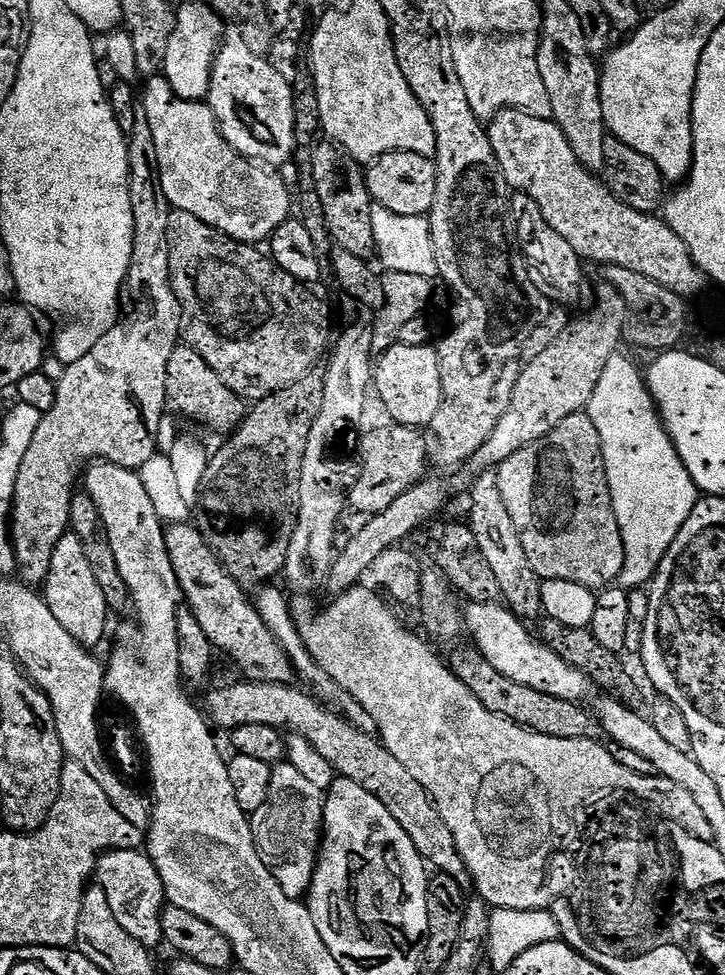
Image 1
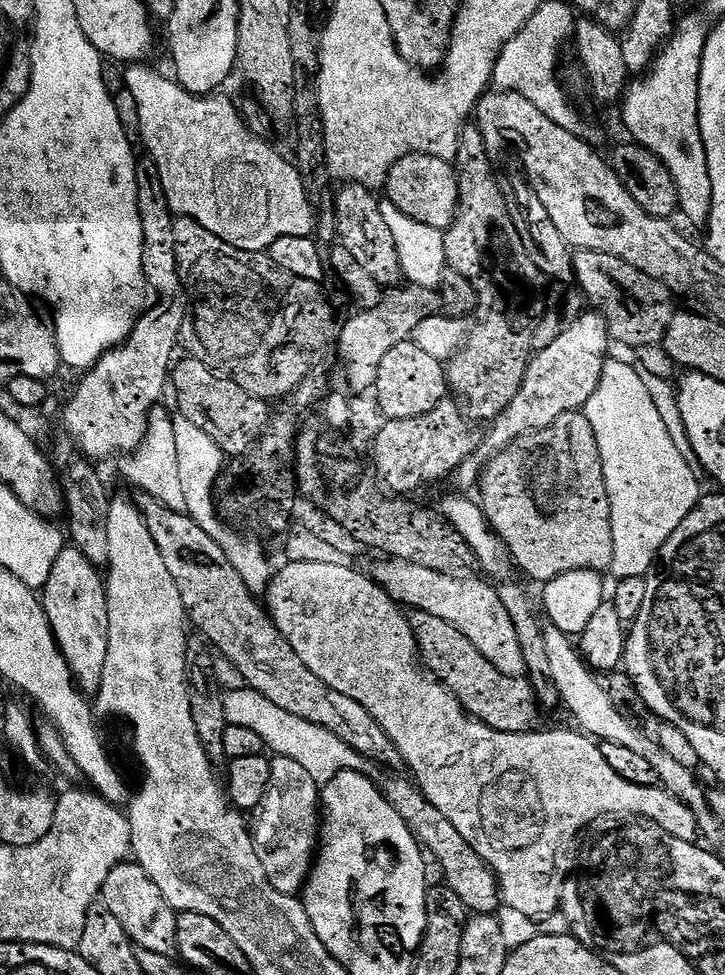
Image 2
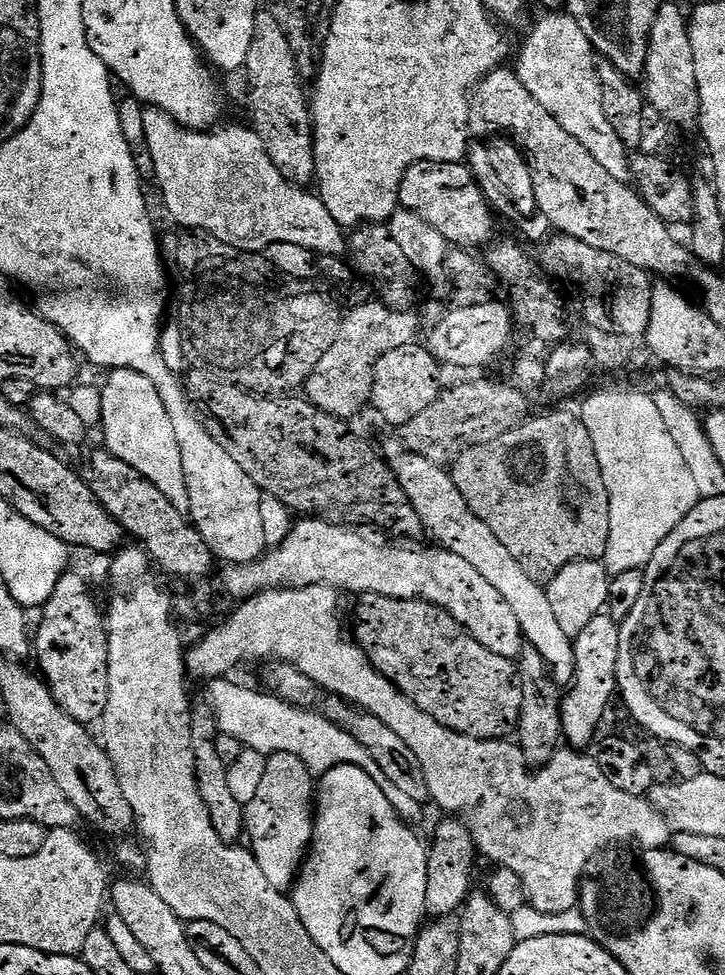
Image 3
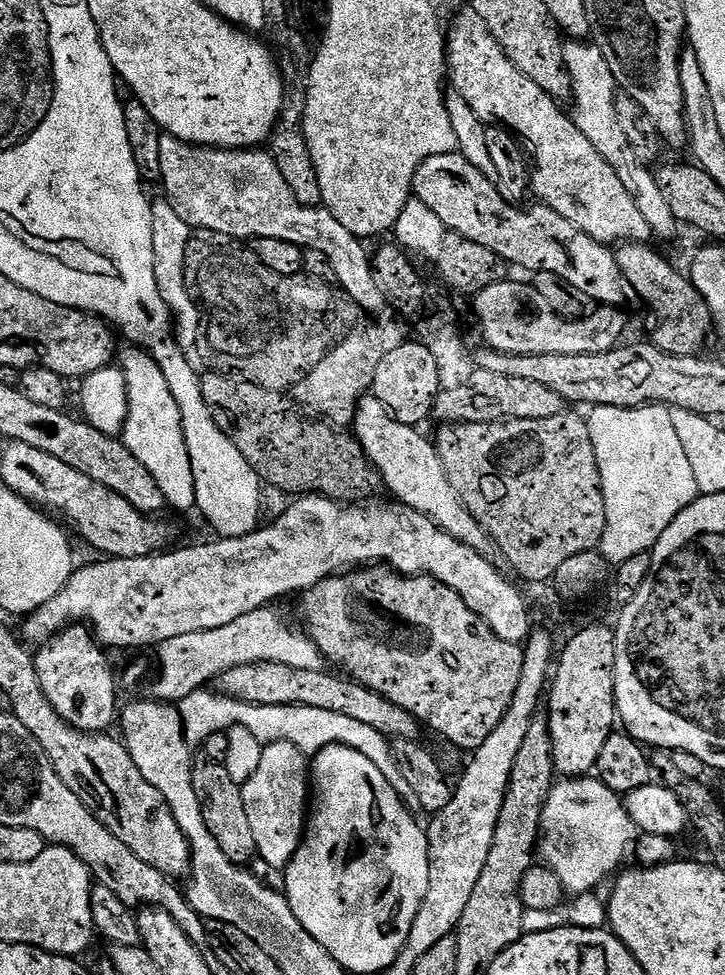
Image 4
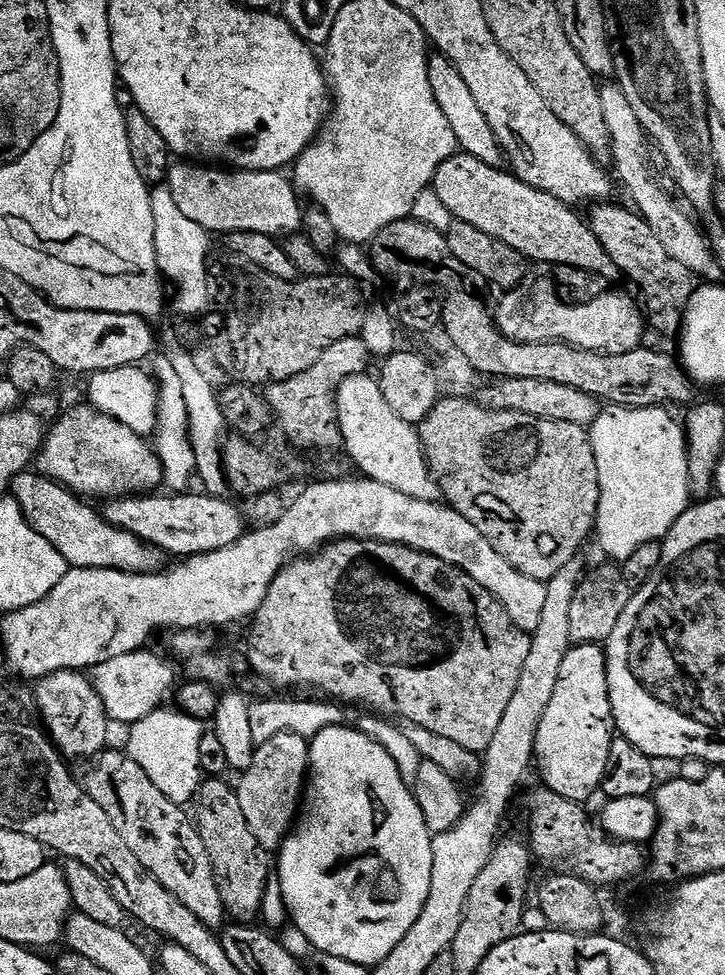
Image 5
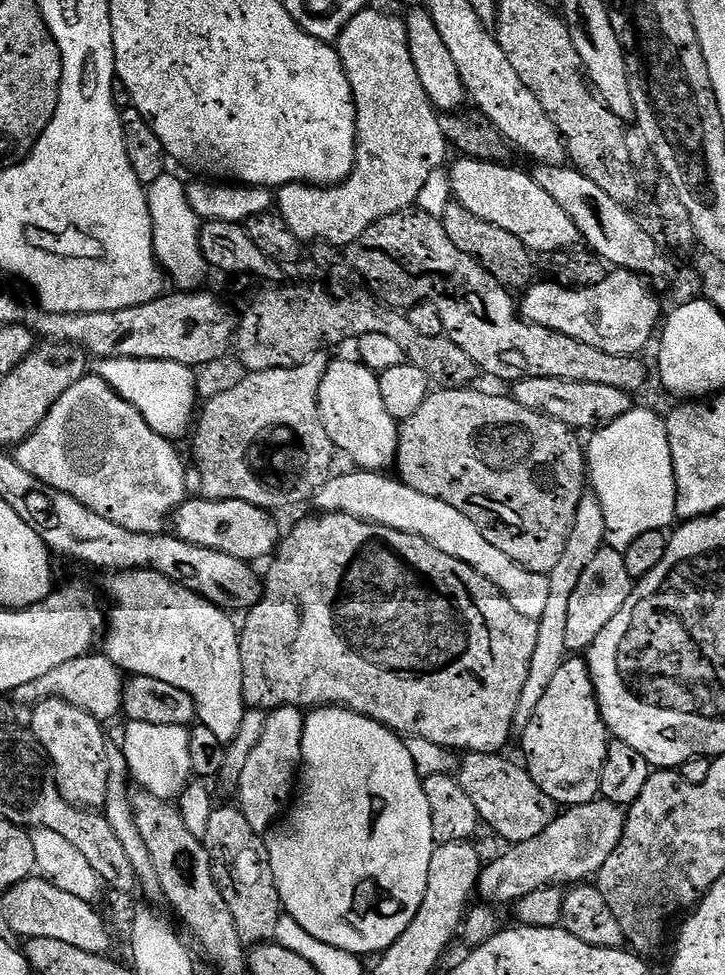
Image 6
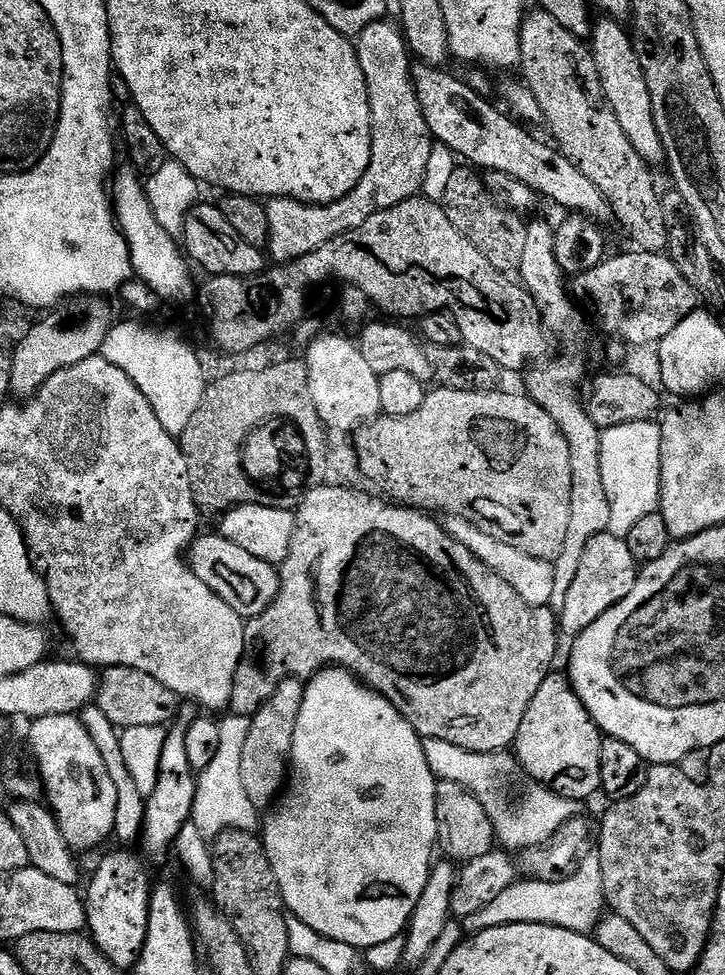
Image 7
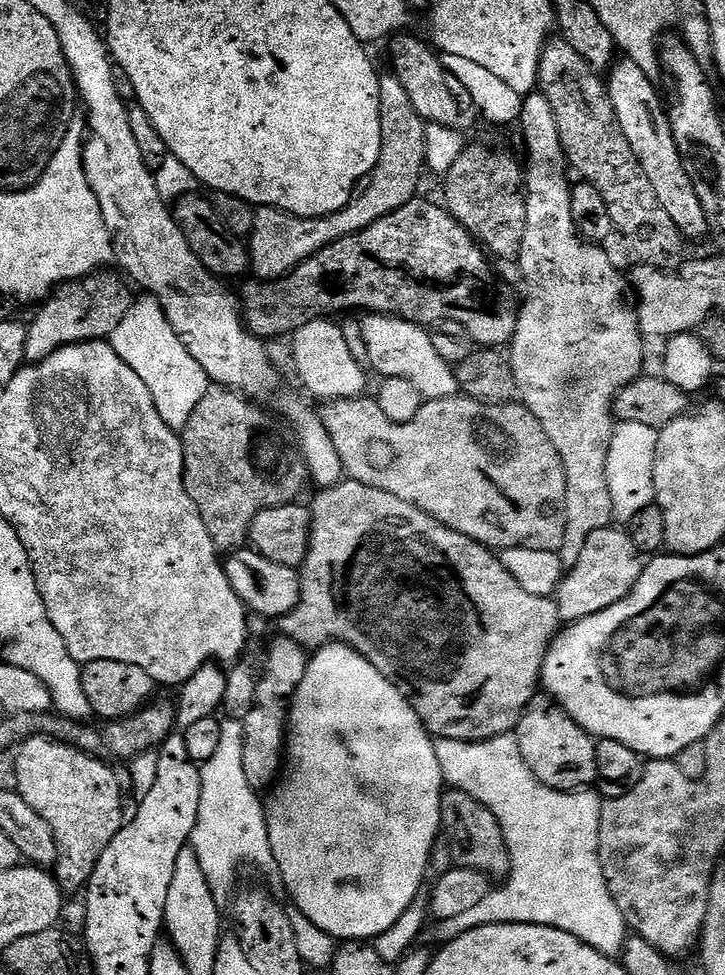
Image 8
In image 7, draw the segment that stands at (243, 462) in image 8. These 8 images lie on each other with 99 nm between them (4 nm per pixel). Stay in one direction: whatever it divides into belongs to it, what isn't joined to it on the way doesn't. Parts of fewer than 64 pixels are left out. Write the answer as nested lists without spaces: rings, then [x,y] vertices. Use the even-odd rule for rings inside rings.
[[[291,358],[282,365],[254,373],[236,372],[205,387],[202,402],[198,410],[194,410],[194,418],[190,418],[186,430],[178,438],[180,449],[188,459],[190,486],[201,513],[223,514],[240,504],[267,503],[257,485],[244,473],[242,452],[252,425],[277,412],[298,418],[304,430],[310,430],[310,442],[318,442],[324,433],[318,432],[316,426],[320,416],[310,394],[310,374],[303,359]]]

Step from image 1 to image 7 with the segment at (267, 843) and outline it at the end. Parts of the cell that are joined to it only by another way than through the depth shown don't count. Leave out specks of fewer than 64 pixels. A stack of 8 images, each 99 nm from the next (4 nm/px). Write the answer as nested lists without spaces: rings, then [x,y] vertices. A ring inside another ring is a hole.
[[[299,679],[283,680],[274,690],[274,694],[251,717],[252,725],[246,734],[246,747],[242,749],[242,790],[257,810],[267,810],[276,803],[290,775],[294,726],[298,726],[298,710],[302,710],[302,698],[305,685]]]

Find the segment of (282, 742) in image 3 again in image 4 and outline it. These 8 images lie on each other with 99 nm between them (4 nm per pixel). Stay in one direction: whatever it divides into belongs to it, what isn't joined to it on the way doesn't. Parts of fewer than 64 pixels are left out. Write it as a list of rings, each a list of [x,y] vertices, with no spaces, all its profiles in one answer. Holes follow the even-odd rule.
[[[201,690],[194,694],[186,694],[186,698],[178,701],[178,707],[180,717],[184,723],[184,737],[189,748],[193,750],[199,749],[206,742],[206,738],[210,738],[210,734],[227,732],[232,725],[241,724],[243,728],[250,730],[250,734],[254,734],[254,738],[258,738],[260,744],[290,742],[294,746],[298,746],[298,750],[302,750],[305,756],[309,758],[315,757],[316,753],[331,744],[350,746],[354,750],[366,754],[366,758],[370,758],[370,762],[374,762],[374,766],[378,766],[378,770],[382,770],[382,774],[386,774],[386,782],[396,786],[397,792],[401,794],[408,792],[406,782],[400,779],[398,764],[394,762],[394,754],[392,753],[389,737],[378,734],[378,730],[373,730],[371,726],[365,726],[354,718],[346,718],[342,714],[334,714],[330,710],[314,710],[310,706],[258,706],[257,704],[247,704],[229,696],[219,695],[212,690]]]

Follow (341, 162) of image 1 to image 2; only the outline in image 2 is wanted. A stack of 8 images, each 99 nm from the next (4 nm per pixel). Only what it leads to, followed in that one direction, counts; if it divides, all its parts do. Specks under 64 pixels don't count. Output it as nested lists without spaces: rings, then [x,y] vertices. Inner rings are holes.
[[[344,184],[341,189],[341,192],[339,189],[334,196],[338,243],[346,246],[346,250],[350,250],[351,256],[366,269],[370,278],[374,278],[374,282],[378,282],[380,287],[385,290],[391,290],[396,283],[401,283],[404,280],[404,271],[402,262],[398,258],[398,246],[394,246],[394,234],[390,234],[390,226],[386,226],[386,218],[382,218],[381,201],[376,200],[377,193],[375,191],[364,188],[360,184]]]

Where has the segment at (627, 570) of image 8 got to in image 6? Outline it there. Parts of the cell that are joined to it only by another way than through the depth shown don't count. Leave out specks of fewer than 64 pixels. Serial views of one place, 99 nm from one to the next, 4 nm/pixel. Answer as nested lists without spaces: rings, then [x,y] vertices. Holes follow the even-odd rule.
[[[607,546],[600,548],[590,566],[582,570],[582,578],[578,578],[578,586],[574,586],[574,594],[570,594],[570,607],[566,613],[566,646],[569,653],[580,654],[592,647],[598,634],[602,634],[602,630],[606,630],[606,625],[614,619],[614,614],[626,606],[633,587],[623,551]]]

